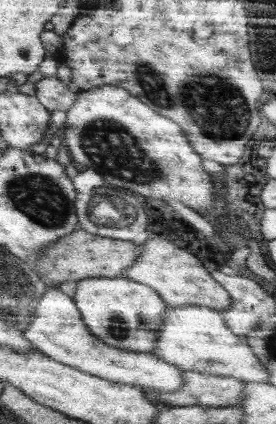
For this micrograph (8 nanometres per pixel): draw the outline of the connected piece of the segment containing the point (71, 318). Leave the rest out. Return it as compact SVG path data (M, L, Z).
M59 287L48 290L39 302L38 311L33 324L27 328L27 340L31 341L38 350L57 361L72 365L84 373L106 378L108 381L126 383L147 388L147 390L173 392L186 383L183 381L185 371L179 369L177 365L162 361L161 358L149 352L119 350L99 341L83 321L78 302L71 295L63 293Z

